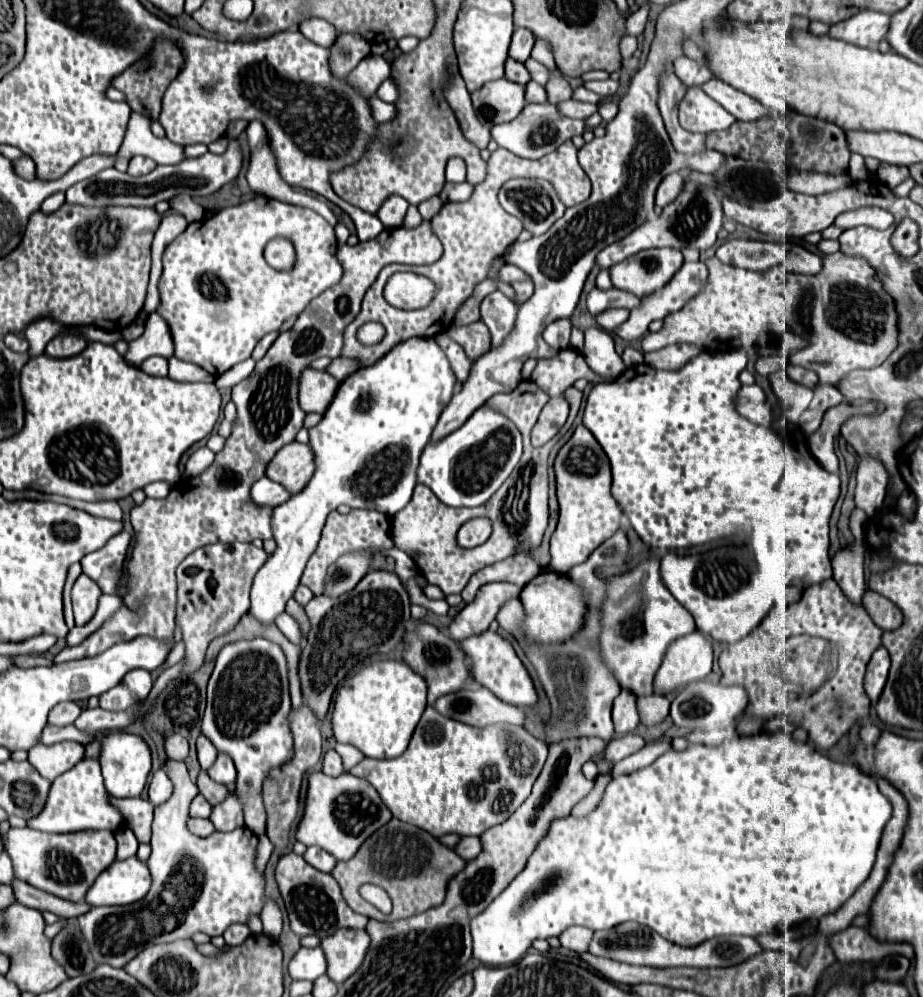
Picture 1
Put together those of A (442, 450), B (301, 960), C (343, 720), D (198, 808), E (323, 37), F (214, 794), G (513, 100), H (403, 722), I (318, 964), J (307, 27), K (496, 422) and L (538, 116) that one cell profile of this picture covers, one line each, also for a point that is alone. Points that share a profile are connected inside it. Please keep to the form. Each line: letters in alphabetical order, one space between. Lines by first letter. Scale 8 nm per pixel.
A K
B I
C H
D
E J
F
G
L

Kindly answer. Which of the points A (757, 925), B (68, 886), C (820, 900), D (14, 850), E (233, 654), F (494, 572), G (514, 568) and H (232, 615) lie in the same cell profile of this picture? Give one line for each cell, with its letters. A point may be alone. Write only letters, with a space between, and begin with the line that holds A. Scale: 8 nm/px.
A C
B D
E
F G
H

